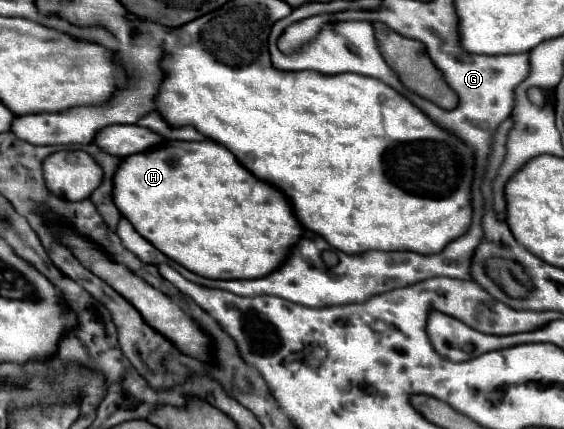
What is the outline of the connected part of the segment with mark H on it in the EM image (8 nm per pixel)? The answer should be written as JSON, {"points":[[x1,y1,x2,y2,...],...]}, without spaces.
{"points":[[165,141,153,149,147,149,143,153,135,153,135,155,129,155,125,157,115,175,113,175,113,203,117,205,117,209,121,211,121,215,135,227,135,231,145,237,151,245,155,245,163,255,167,255,169,259,173,259,175,263,183,265,185,269,201,275,201,277,207,277,207,279,259,279,259,277,265,277,267,273,271,273,273,269,277,269,285,257,287,257,287,249,291,249,291,245,301,237,303,229,301,225,297,223,293,211,291,211,291,205,289,201,285,199,283,193,279,193,275,187,263,183,263,181,257,181,237,159,231,151,227,151,225,147,217,145,215,141]]}

